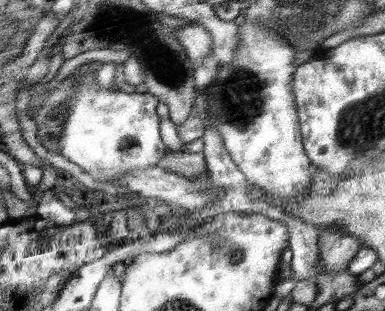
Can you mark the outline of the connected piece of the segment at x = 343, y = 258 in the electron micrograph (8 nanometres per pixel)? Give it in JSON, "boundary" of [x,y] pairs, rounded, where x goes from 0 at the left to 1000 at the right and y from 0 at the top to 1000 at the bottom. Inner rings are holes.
{"boundary":[[[878,730],[839,736],[826,772],[826,820],[834,826],[839,862],[855,881],[870,881],[888,868],[904,868],[904,855],[932,814],[940,781],[919,756],[888,749]]]}

